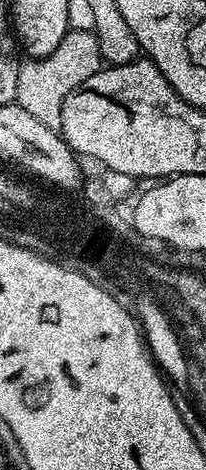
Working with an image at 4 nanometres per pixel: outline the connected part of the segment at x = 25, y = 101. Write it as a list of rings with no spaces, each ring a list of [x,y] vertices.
[[[70,30],[64,40],[50,55],[42,59],[28,59],[20,66],[17,75],[17,97],[19,107],[27,109],[41,124],[59,128],[60,109],[64,98],[83,84],[88,77],[100,71],[104,60],[99,49],[99,41],[91,31]]]

